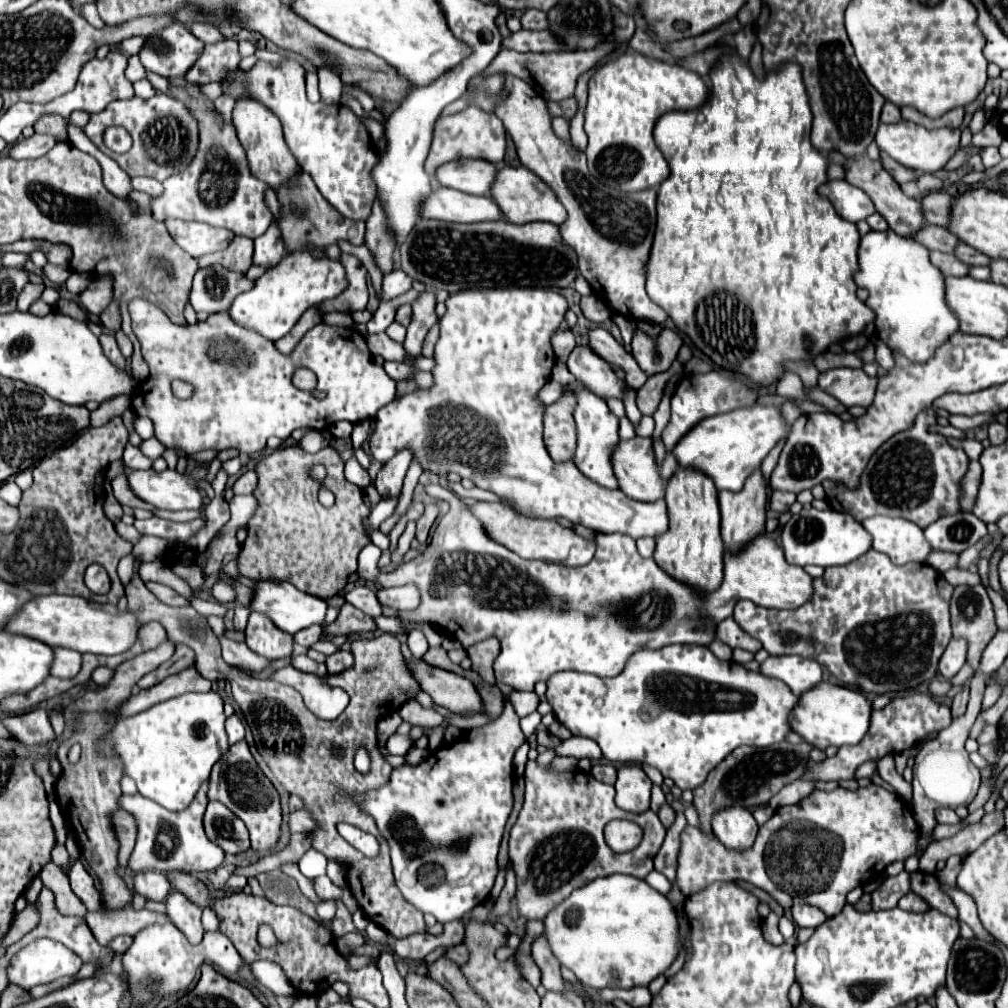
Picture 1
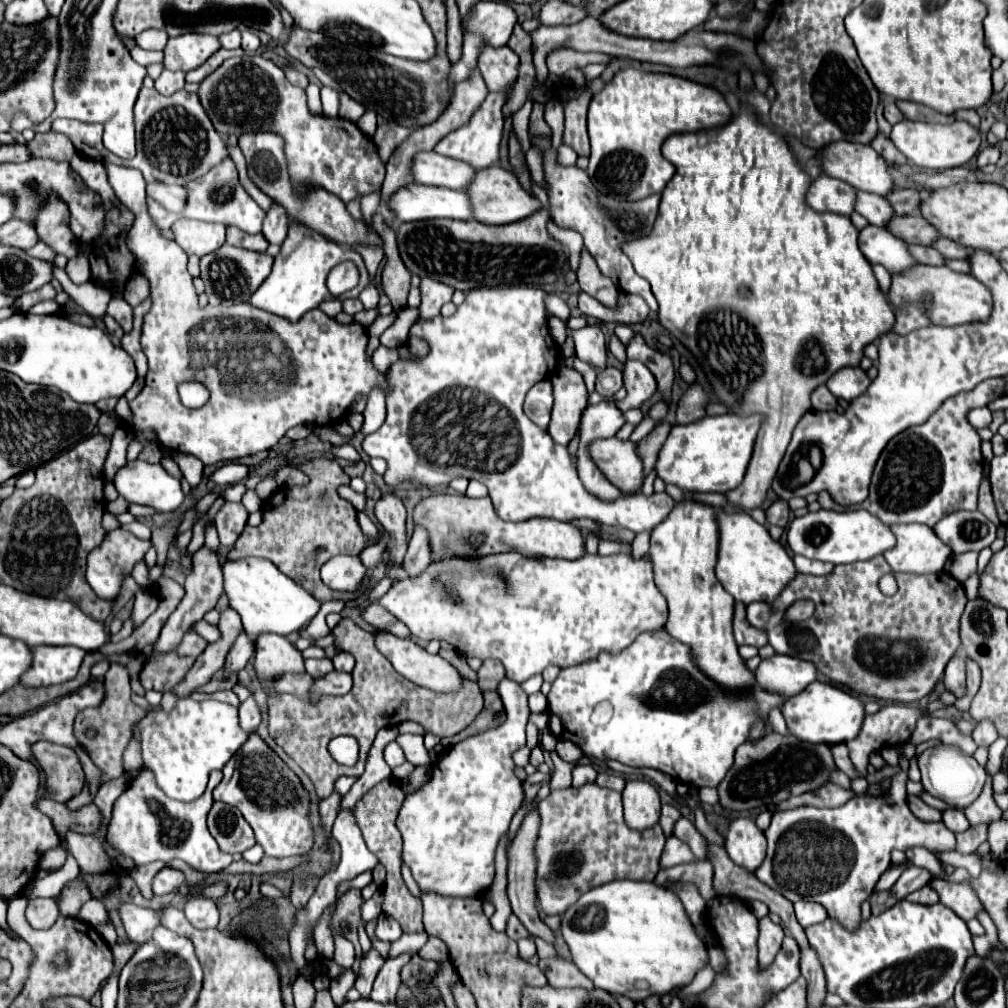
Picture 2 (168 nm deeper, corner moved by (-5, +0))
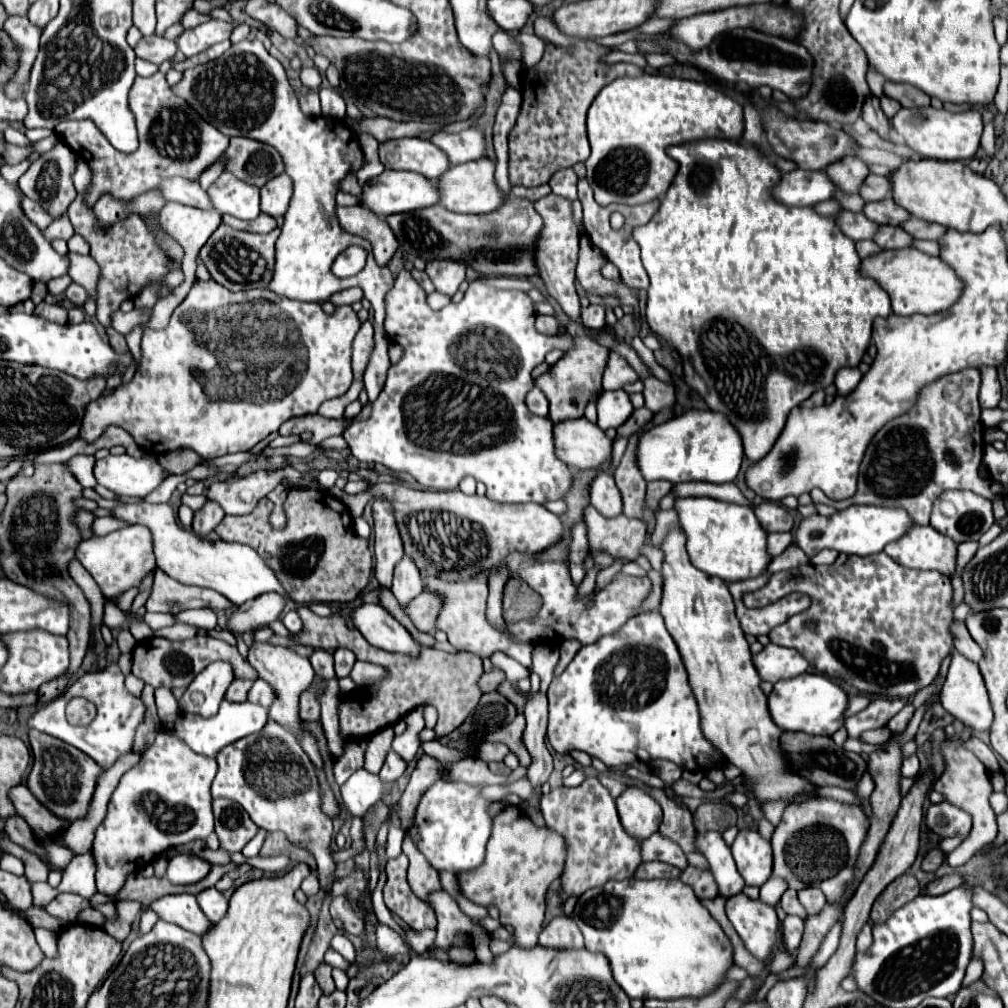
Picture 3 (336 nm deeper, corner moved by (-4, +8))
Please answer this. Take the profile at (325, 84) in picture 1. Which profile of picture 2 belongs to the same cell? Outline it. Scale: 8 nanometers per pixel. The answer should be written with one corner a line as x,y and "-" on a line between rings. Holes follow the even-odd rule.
322,87
322,109
326,117
338,115
338,91
332,87

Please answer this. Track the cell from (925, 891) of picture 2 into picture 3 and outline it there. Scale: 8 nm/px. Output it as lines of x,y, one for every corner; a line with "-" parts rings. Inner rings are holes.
943,875
939,879
933,879
931,883
927,883
927,895
943,895
955,887
959,887
963,883
963,879
959,875

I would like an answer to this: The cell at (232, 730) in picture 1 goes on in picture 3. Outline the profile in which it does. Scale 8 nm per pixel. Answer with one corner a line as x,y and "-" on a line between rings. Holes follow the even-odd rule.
257,679
253,683
253,687
249,689
249,695
247,695
249,703
259,703
263,707
269,707
273,703
273,699
275,699
273,689
265,681
261,681
261,679

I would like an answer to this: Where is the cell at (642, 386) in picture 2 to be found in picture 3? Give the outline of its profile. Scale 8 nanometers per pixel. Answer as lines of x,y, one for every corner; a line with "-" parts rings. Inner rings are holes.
647,375
641,379
643,381
643,397
645,397
645,407
651,409
653,413
661,411
667,405
675,403
675,389
663,381
659,381
653,375

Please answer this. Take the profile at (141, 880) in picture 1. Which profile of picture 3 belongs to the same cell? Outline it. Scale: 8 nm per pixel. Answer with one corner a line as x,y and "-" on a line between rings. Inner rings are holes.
177,855
169,861
169,867
167,867
167,879
171,883
181,883
181,885
187,885
187,883
197,883
201,881
207,873
209,873
209,863
205,859
199,859
197,855

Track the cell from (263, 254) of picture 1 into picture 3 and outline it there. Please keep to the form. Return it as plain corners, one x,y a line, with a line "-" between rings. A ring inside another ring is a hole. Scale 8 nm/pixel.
285,173
273,177
271,181
267,181
267,185
261,187
261,211
269,217
283,217
287,213
291,193
291,179

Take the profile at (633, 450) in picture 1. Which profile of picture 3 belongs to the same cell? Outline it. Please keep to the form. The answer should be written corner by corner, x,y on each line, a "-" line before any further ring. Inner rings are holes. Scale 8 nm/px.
585,417
565,421
553,427
555,453
569,465
581,471
609,471
613,461
613,439
601,427
589,423

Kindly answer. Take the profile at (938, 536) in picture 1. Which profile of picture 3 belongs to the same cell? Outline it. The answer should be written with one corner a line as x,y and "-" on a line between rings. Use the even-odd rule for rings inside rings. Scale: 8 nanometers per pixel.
945,491
933,503
931,527
951,537
955,543
979,541
993,523
991,501
971,491

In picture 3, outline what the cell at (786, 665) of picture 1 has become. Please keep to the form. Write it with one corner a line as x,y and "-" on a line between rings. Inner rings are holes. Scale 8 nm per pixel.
775,643
763,647
763,651
753,657
753,663
761,679
773,685
783,679
797,677
809,669
809,661
801,653
797,653
795,649
779,647

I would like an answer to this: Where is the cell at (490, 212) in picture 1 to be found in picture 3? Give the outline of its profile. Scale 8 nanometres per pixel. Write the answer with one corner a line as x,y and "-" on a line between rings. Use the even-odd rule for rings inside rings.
385,169
379,177
371,179
363,187
361,203
365,207
369,207
373,213
377,213
379,217
387,217
387,215
393,215
393,213
407,213
407,211
437,205
439,199
441,199
441,193
439,193
439,187
437,187
435,181
431,181
431,179
427,179
419,173
411,173
411,171

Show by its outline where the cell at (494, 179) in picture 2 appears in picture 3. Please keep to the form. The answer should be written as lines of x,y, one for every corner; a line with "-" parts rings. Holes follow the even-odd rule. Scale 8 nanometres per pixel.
489,157
467,161
461,165
453,165
441,177
439,191
441,191
441,205
455,211
455,213
473,213
473,215
491,213
507,201
507,195
495,183
495,163

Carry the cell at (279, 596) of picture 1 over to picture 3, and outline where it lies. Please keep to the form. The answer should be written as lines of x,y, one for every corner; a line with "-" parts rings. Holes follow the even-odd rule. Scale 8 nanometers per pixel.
149,503
117,505
113,509
113,513
115,513
115,517
119,517
127,523
139,523
139,525
145,525
151,529
157,567
181,583
213,589
213,591
221,593
223,597
227,597
237,607
251,601
253,597
259,597
265,593
279,593
281,597
289,599
289,593
283,589
283,585
275,577
273,569
259,557
259,553
255,553
255,549
241,545
241,543
207,541
207,539
197,537
193,531
183,529
175,521
173,509
167,503
163,503
163,505
149,505

